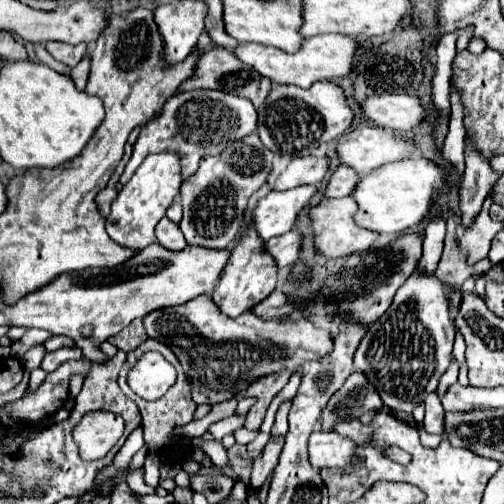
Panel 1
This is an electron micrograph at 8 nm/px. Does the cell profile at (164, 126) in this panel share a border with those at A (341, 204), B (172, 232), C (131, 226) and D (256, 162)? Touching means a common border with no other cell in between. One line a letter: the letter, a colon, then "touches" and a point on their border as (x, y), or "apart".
A: apart
B: apart
C: touches (156, 153)
D: touches (217, 154)

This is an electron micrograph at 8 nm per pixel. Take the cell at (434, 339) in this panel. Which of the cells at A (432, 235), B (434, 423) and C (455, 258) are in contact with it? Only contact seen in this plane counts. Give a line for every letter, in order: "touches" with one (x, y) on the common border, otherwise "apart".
A: touches (425, 270)
B: touches (427, 394)
C: touches (445, 291)

